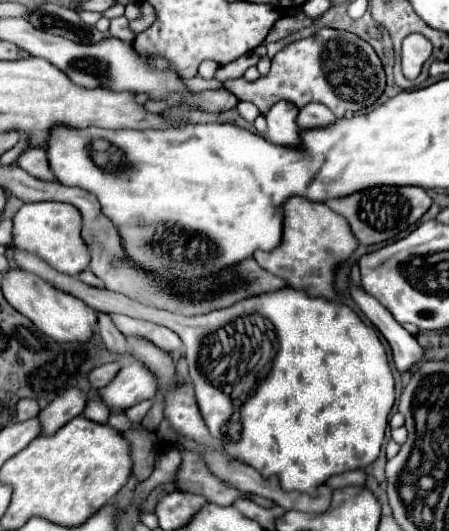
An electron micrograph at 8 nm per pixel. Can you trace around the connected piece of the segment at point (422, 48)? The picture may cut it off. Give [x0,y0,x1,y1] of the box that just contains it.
[402,33,433,78]

